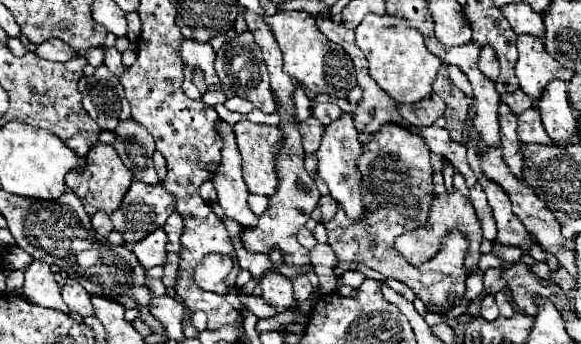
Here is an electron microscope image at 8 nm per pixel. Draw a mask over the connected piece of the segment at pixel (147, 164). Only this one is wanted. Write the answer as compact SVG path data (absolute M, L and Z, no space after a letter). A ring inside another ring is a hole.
M134 120L120 122L120 126L114 130L114 134L118 138L112 146L120 154L124 166L132 170L134 180L144 182L144 184L162 182L152 164L152 154L156 150L152 136Z

